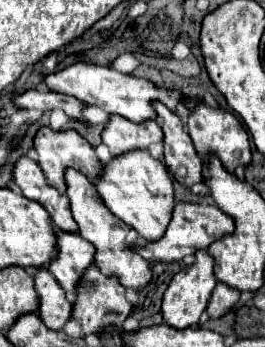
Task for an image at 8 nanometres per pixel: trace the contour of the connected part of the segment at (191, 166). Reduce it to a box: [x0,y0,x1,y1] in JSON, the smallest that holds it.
[152,101,202,187]

